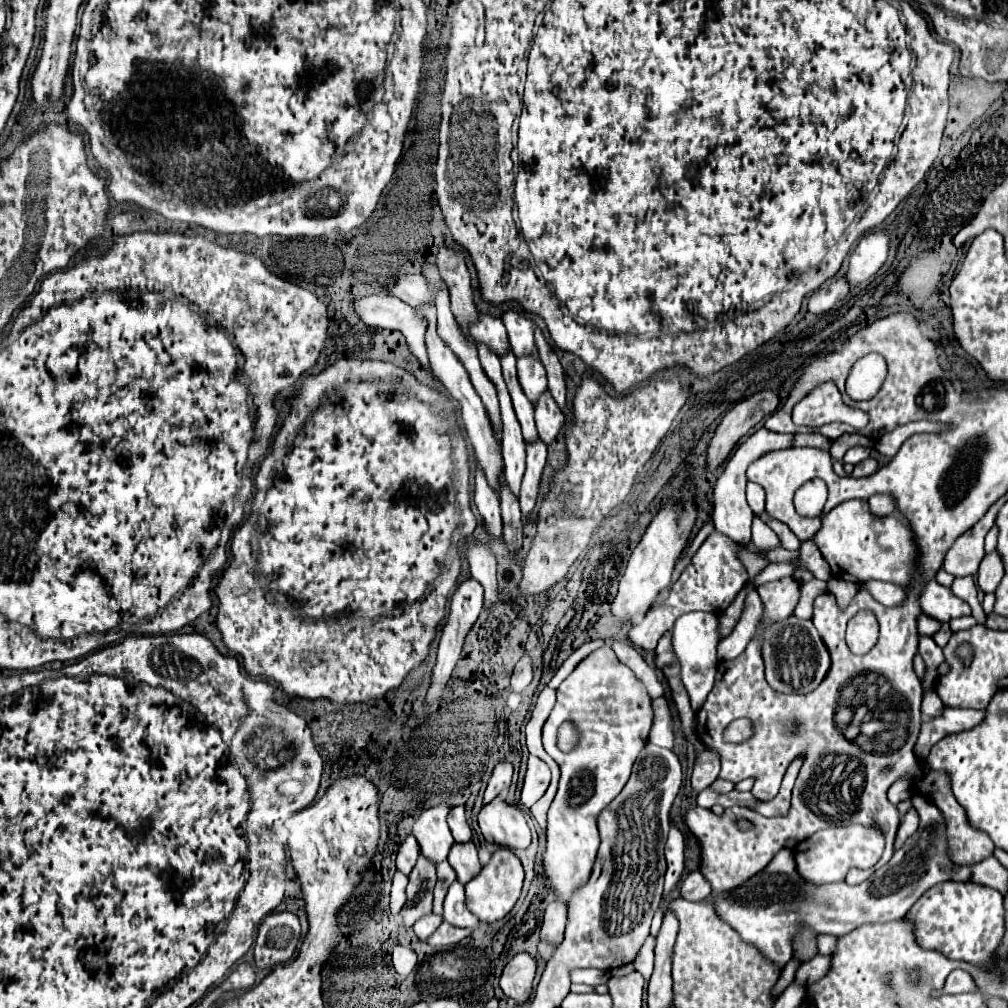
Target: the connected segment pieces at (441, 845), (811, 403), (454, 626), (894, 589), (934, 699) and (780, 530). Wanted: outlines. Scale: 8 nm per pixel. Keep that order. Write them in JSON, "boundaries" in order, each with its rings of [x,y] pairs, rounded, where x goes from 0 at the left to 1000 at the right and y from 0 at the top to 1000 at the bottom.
{"boundaries":[[[[438,796],[438,798],[433,798],[433,800],[421,804],[411,815],[409,825],[417,837],[417,843],[431,857],[437,857],[444,849],[444,845],[450,837],[448,825],[442,817],[442,810],[446,804],[448,804],[448,800]]],[[[825,379],[813,381],[798,397],[794,397],[788,403],[786,415],[788,421],[802,425],[813,425],[821,419],[837,419],[853,427],[861,421],[861,411],[851,405],[839,403],[833,395],[831,385]]],[[[468,573],[458,577],[454,581],[454,585],[450,587],[450,591],[446,595],[446,613],[438,623],[438,633],[437,633],[437,641],[435,641],[435,653],[433,653],[433,661],[429,665],[429,679],[427,679],[427,685],[423,688],[423,698],[431,698],[431,696],[435,696],[438,692],[438,683],[446,675],[448,665],[450,665],[454,653],[456,653],[460,633],[462,633],[464,625],[470,621],[470,617],[472,617],[472,613],[474,613],[474,609],[478,605],[478,589],[480,589],[478,581]]],[[[859,577],[857,583],[877,601],[891,601],[897,597],[899,587],[891,579],[879,579],[879,577]]],[[[919,687],[917,694],[915,694],[915,708],[917,710],[933,710],[935,704],[937,704],[937,700],[935,700],[935,694],[931,692],[931,688]]],[[[760,508],[754,510],[754,514],[764,520],[764,524],[770,528],[770,532],[774,534],[774,540],[778,542],[778,544],[782,544],[782,546],[792,546],[792,544],[794,544],[794,538],[792,538],[792,534],[790,534],[790,530],[788,530],[778,518],[764,514]]]]}

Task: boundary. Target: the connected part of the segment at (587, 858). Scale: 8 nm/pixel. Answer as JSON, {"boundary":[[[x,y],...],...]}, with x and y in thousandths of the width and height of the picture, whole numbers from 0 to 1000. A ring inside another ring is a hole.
{"boundary":[[[599,639],[597,643],[593,643],[585,651],[581,651],[571,661],[571,665],[552,685],[552,698],[550,698],[546,710],[544,710],[542,718],[540,718],[540,724],[538,724],[538,738],[540,738],[540,744],[556,760],[558,772],[556,772],[552,792],[550,792],[546,804],[544,804],[544,821],[542,821],[544,835],[542,835],[542,843],[538,847],[538,855],[540,855],[540,867],[542,867],[542,873],[544,873],[544,881],[562,899],[563,899],[563,891],[567,891],[567,887],[575,879],[579,879],[579,875],[583,875],[583,871],[587,867],[587,859],[589,859],[589,853],[591,853],[591,843],[593,843],[593,837],[595,837],[591,812],[615,788],[615,784],[623,776],[625,764],[627,764],[635,744],[639,742],[639,738],[643,734],[643,726],[647,722],[647,712],[649,712],[649,708],[647,708],[647,692],[645,692],[643,685],[631,673],[631,669],[611,653],[609,645],[603,639]],[[562,714],[565,714],[571,720],[573,728],[575,728],[573,738],[565,746],[558,746],[552,740],[554,722]]]}

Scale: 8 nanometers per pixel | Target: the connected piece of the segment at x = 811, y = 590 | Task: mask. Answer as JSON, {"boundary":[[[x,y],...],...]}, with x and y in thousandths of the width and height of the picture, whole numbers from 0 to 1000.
{"boundary":[[[806,573],[804,577],[796,579],[796,589],[794,589],[794,597],[788,605],[788,611],[766,619],[760,627],[758,627],[758,657],[760,657],[760,675],[762,679],[778,688],[800,688],[806,687],[819,671],[821,663],[823,663],[823,651],[821,645],[817,641],[817,637],[813,637],[813,631],[806,619],[806,599],[808,593],[819,587],[819,577]]]}

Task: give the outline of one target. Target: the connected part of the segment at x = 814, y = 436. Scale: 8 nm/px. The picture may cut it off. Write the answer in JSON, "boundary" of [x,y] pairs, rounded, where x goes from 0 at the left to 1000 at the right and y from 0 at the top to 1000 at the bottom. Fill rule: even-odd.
{"boundary":[[[804,429],[804,431],[794,431],[794,442],[806,442],[806,444],[813,444],[813,446],[823,446],[825,438],[817,433],[813,433],[812,429]]]}

